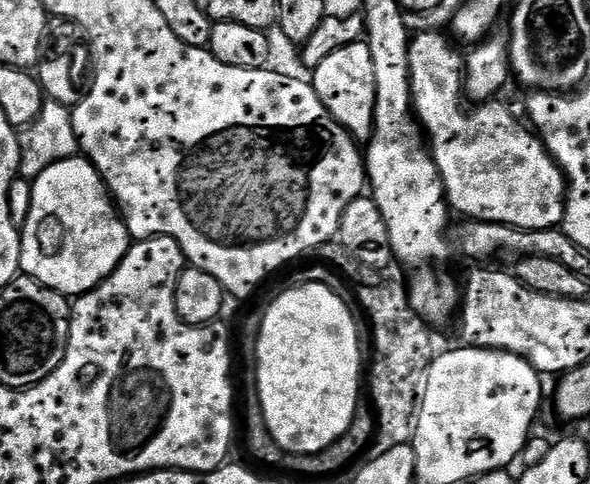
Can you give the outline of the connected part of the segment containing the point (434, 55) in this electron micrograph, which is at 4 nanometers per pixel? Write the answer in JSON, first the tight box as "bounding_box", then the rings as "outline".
{"bounding_box":[408,31,566,230],"outline":[[[433,31],[430,33],[417,33],[411,38],[408,54],[410,55],[410,87],[412,88],[412,107],[416,114],[417,121],[420,122],[425,134],[426,140],[432,151],[432,158],[440,172],[440,178],[444,184],[445,198],[453,210],[456,209],[461,213],[464,219],[471,219],[474,221],[488,221],[490,224],[504,224],[509,225],[510,228],[534,230],[534,229],[554,229],[563,222],[564,219],[564,202],[566,200],[566,178],[560,169],[560,164],[553,159],[548,153],[547,147],[539,136],[527,124],[520,125],[520,121],[503,105],[503,100],[493,99],[477,104],[475,107],[468,107],[464,113],[464,109],[460,106],[460,97],[462,101],[462,94],[464,93],[464,66],[466,64],[465,58],[460,57],[460,53],[455,49],[457,46],[444,38],[445,34],[440,31]]]}

